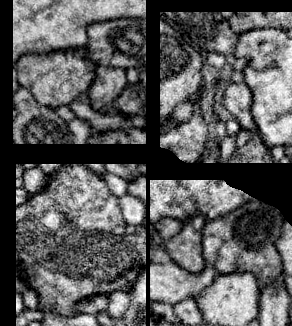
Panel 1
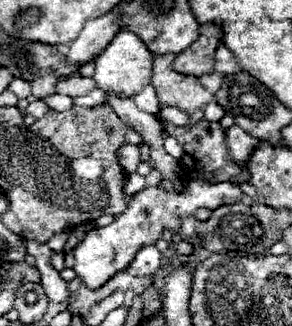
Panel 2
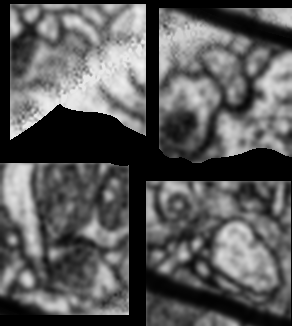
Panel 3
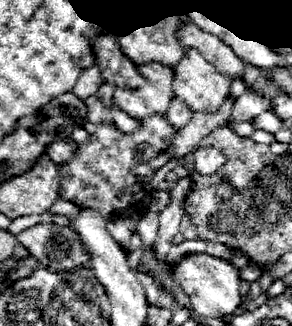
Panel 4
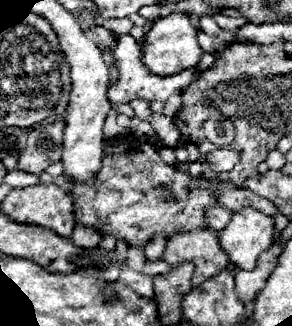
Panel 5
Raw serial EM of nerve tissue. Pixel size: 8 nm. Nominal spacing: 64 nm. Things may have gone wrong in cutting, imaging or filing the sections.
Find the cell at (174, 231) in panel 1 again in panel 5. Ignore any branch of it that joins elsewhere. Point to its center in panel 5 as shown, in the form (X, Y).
(141, 283)

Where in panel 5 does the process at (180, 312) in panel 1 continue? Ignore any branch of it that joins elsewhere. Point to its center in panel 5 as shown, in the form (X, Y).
(218, 217)

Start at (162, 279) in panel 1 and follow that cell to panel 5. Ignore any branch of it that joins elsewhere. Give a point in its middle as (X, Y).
(201, 247)

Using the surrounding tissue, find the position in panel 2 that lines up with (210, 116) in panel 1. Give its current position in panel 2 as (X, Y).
(154, 297)

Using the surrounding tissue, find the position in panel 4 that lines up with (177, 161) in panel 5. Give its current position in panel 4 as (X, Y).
(170, 176)

